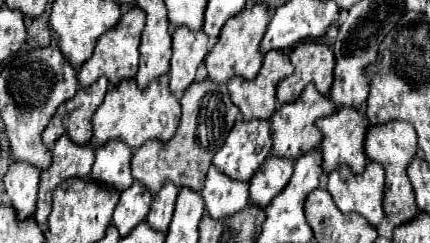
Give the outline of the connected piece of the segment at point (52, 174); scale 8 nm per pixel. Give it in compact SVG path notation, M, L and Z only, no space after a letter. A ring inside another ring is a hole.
M62 135L52 149L52 165L40 175L40 191L36 203L36 221L46 223L52 209L52 191L68 177L88 177L94 163L92 145L76 145L68 135Z

